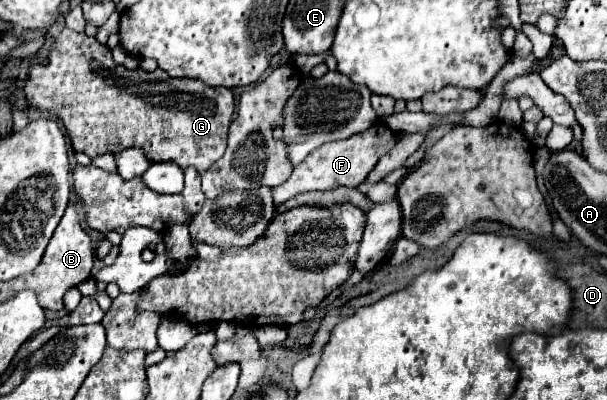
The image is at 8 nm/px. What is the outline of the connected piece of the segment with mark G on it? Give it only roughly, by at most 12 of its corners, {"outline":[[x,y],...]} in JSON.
{"outline":[[64,29],[28,107],[76,153],[128,147],[200,175],[226,151],[226,87],[114,65]]}

